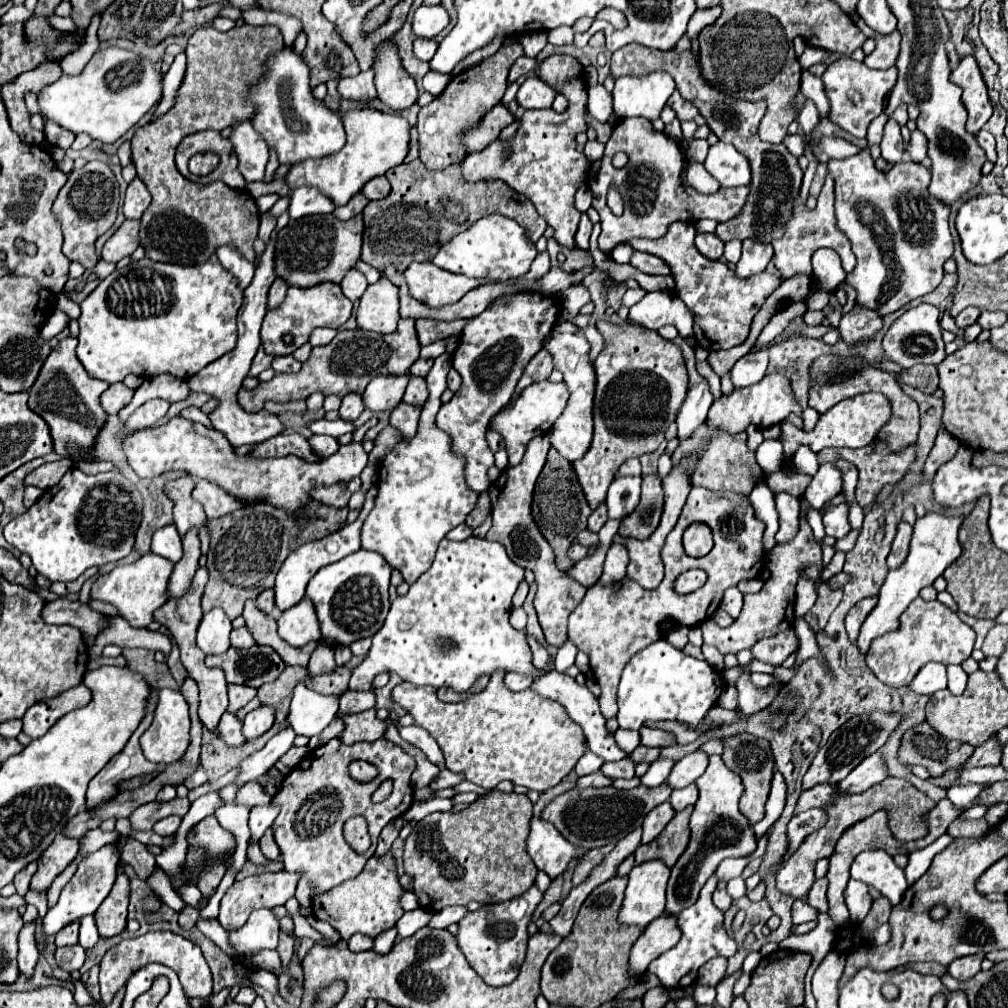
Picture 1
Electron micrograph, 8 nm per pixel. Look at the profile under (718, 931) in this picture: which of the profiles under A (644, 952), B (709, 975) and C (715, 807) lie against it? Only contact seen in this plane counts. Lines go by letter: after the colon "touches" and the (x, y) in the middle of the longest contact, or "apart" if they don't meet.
A: touches (672, 946)
B: touches (708, 962)
C: touches (698, 895)

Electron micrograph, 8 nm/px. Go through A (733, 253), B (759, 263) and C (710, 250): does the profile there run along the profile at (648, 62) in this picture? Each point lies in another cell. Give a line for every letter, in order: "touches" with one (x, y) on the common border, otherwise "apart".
A: touches (733, 239)
B: touches (757, 241)
C: touches (719, 237)

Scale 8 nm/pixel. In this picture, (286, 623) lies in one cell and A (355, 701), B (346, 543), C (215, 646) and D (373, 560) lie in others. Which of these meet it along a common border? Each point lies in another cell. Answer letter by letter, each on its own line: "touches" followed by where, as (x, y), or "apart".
A: apart
B: touches (294, 605)
C: apart
D: touches (316, 616)

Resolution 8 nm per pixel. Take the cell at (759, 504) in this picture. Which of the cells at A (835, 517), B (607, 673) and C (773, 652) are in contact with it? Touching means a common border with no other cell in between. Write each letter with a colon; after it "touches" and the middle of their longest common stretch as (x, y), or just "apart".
A: apart
B: touches (761, 520)
C: apart

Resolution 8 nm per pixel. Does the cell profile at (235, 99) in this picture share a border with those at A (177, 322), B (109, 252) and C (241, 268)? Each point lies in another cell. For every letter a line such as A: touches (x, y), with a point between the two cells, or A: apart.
A: touches (177, 263)
B: touches (138, 232)
C: touches (236, 249)

